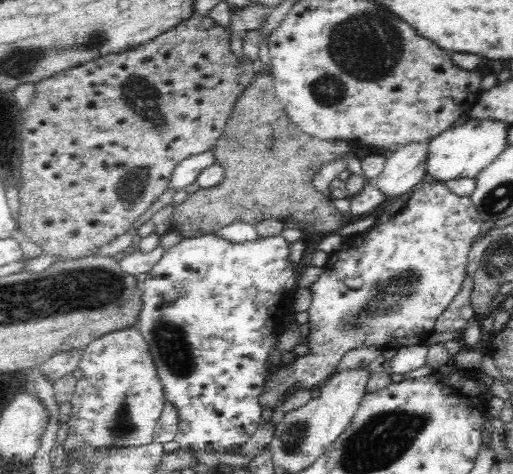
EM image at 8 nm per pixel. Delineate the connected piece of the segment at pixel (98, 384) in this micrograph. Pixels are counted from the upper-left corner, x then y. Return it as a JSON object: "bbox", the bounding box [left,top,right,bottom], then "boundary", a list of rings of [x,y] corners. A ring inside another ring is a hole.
{"bbox":[65,326,166,451],"boundary":[[[132,326],[114,330],[92,341],[82,351],[78,364],[82,377],[77,380],[70,401],[69,434],[65,451],[91,445],[92,447],[136,447],[153,442],[166,398],[163,383],[142,332]]]}

